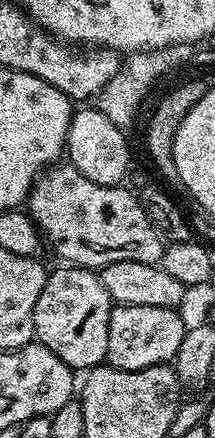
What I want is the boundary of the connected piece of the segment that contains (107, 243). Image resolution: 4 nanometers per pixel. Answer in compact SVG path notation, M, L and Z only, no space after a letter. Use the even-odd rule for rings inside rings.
M57 163L37 177L36 184L28 195L26 212L42 234L47 248L49 245L64 260L61 262L93 271L123 260L155 265L164 253L165 242L140 206L140 198L131 188L124 188L120 185L99 185L86 179L86 175L82 175L71 163Z

